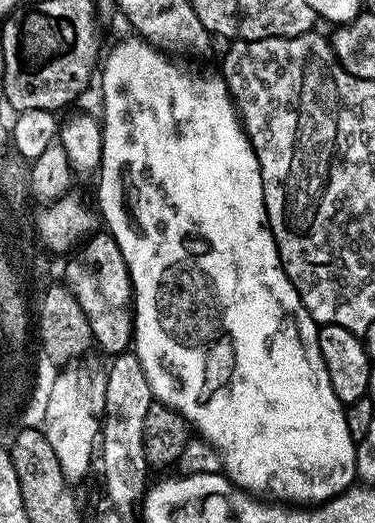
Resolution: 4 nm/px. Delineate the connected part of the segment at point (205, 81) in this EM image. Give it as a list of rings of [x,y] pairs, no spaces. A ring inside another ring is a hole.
[[[131,35],[118,41],[109,52],[107,49],[102,60],[102,71],[98,76],[100,92],[104,95],[104,133],[96,200],[100,203],[99,219],[104,219],[103,227],[118,242],[122,258],[126,258],[130,270],[136,317],[136,357],[146,370],[153,397],[167,408],[181,412],[193,429],[220,451],[224,463],[223,475],[237,488],[243,488],[245,492],[260,498],[271,498],[292,506],[319,506],[353,487],[357,479],[356,441],[352,439],[346,426],[345,405],[341,404],[338,394],[334,394],[334,386],[330,386],[330,374],[326,374],[326,362],[322,362],[322,350],[318,346],[320,328],[306,310],[298,290],[290,282],[280,261],[276,239],[268,225],[258,158],[254,154],[250,138],[244,132],[243,124],[240,123],[240,114],[236,111],[232,95],[228,93],[223,75],[199,76],[196,72],[187,72],[156,45],[139,35]]]

